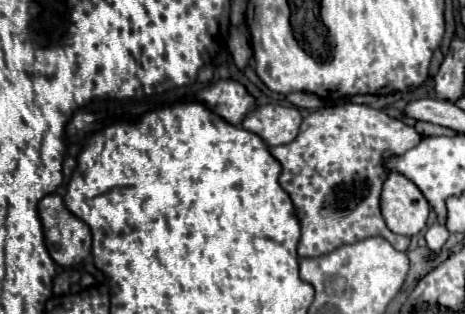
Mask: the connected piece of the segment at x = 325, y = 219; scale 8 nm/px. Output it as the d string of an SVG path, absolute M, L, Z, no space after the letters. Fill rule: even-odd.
M342 104L342 106L330 106L330 108L312 112L308 118L304 118L296 140L292 140L290 144L270 148L270 154L282 164L280 186L288 192L294 204L296 218L300 222L298 256L300 258L324 256L336 250L338 246L354 244L372 236L382 236L396 250L406 252L410 246L410 238L390 232L380 212L382 184L386 176L390 176L390 170L382 164L382 156L402 156L402 152L414 148L414 144L418 142L420 138L414 126L408 126L402 120L392 118L386 112L370 108L370 106Z

